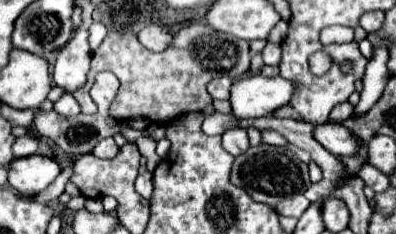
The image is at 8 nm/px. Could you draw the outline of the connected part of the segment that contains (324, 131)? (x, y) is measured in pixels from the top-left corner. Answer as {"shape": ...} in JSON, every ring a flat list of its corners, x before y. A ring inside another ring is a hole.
{"shape":[[331,123,317,125,315,137,327,151,331,151,337,157,349,155,349,153,353,155,361,147,361,145,357,145,357,143,361,143,361,139,355,133,351,133,349,129,345,129,343,125,331,125]]}

